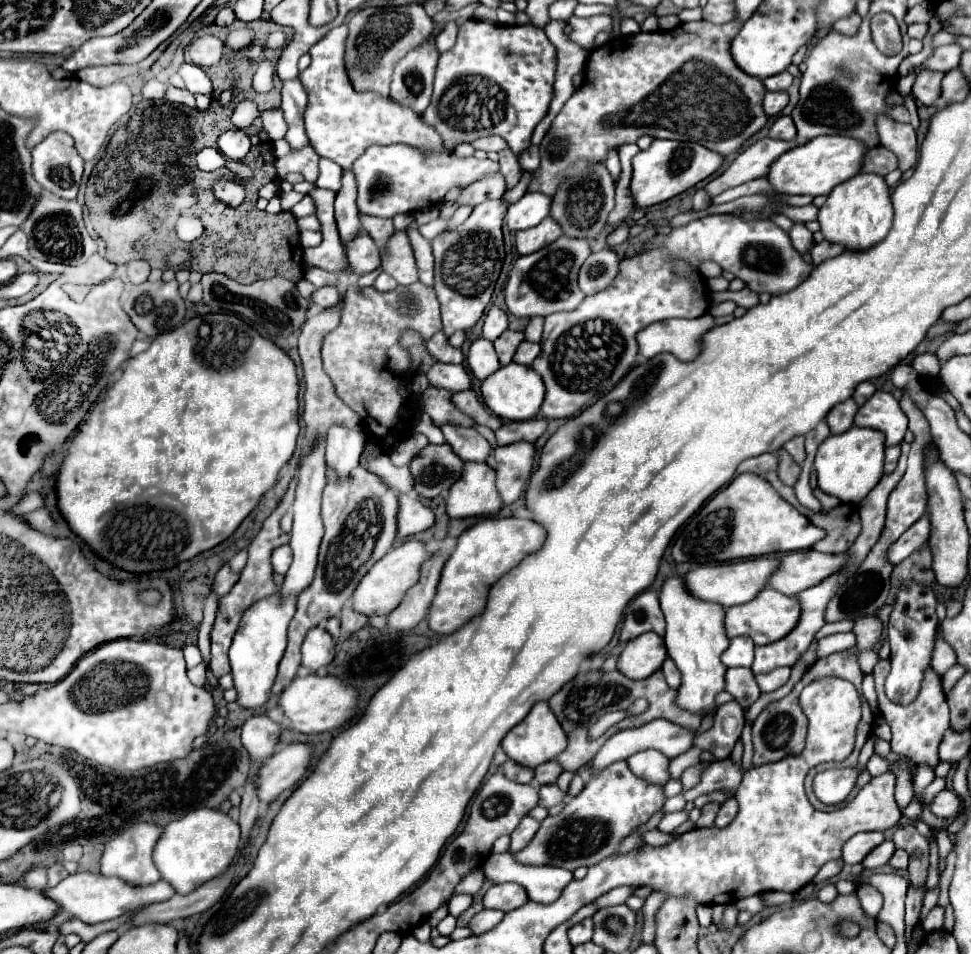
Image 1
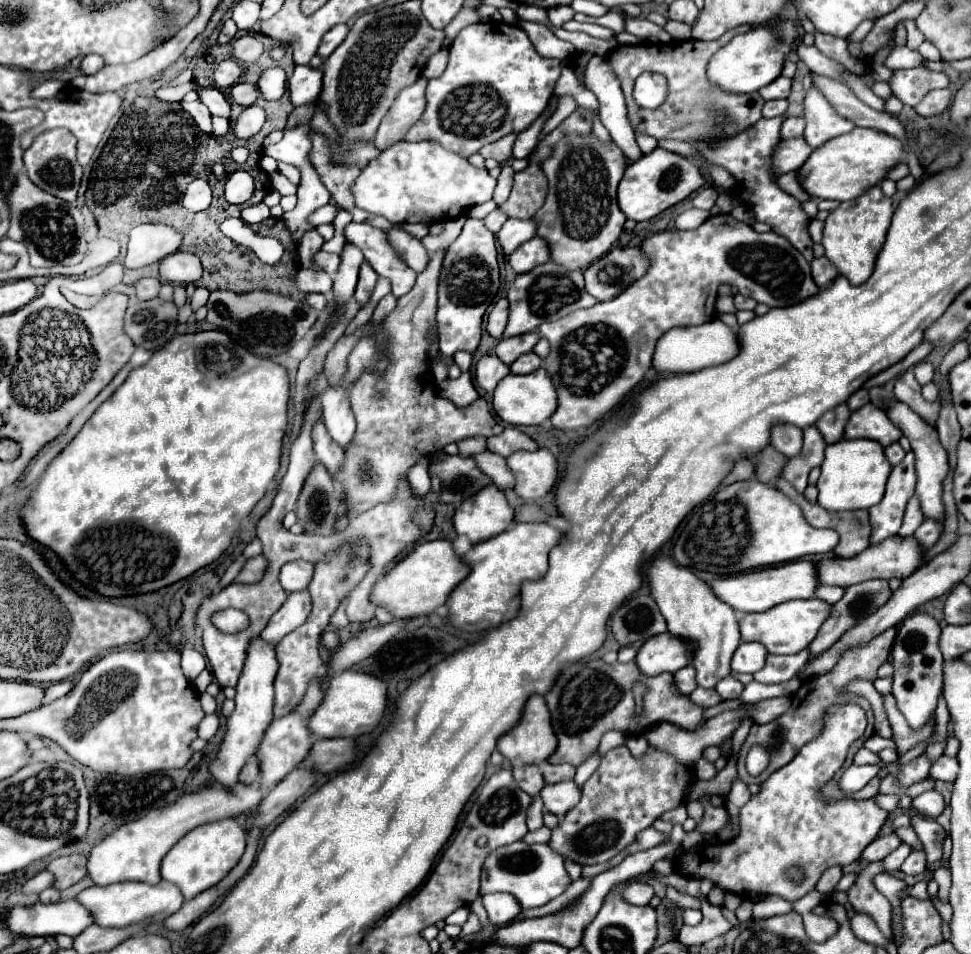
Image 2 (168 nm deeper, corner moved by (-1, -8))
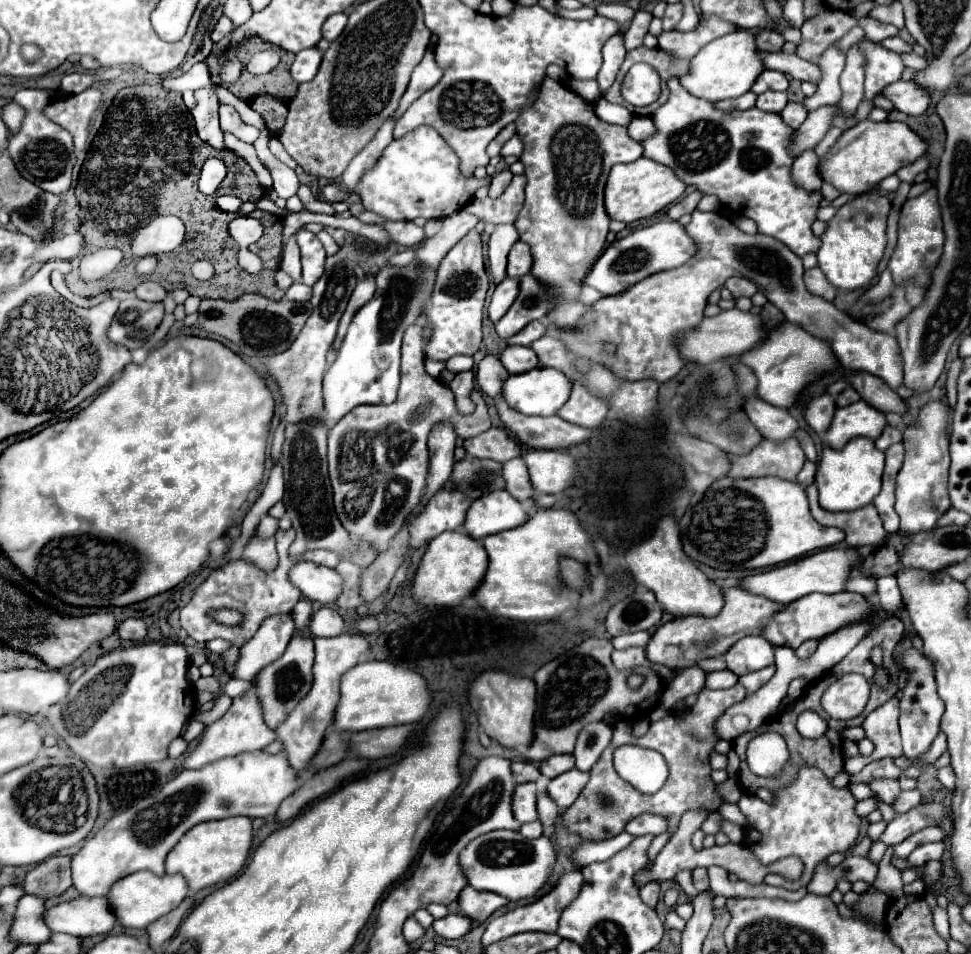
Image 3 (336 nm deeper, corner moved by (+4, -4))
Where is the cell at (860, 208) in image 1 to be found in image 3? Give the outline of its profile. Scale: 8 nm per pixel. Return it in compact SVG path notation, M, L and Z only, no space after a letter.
M870 190L838 208L836 216L828 222L824 234L820 236L822 244L818 250L818 266L822 268L822 272L826 272L828 282L834 284L838 290L850 292L868 286L868 282L874 278L876 266L886 246L884 230L889 213L890 198L876 190Z

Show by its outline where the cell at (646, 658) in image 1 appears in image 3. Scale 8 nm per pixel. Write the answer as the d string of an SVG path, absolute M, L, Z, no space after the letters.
M730 588L724 592L724 608L718 616L714 618L702 618L702 616L686 616L686 618L676 618L672 622L666 622L658 626L658 630L652 634L646 650L646 658L654 664L662 664L672 670L688 668L698 664L704 658L714 658L724 654L734 642L738 642L744 636L750 634L760 634L764 622L782 608L782 604L770 602L762 596L754 596L744 592L742 588Z

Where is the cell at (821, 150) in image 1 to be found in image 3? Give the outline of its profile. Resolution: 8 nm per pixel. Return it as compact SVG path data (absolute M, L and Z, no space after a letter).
M862 120L842 132L834 148L820 160L818 176L832 184L838 192L858 196L872 190L882 178L894 174L898 168L914 162L926 152L926 142L914 134L904 122L872 122Z

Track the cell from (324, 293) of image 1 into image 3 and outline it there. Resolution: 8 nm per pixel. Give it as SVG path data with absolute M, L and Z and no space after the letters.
M296 282L286 290L286 298L296 300L296 302L308 302L312 298L312 288L302 282Z

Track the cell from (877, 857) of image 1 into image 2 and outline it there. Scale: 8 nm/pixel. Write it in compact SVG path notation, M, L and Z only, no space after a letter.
M901 844L895 852L891 852L891 854L883 860L885 872L897 872L897 870L901 868L901 864L905 862L905 858L907 858L911 852L913 852L913 848L911 848L909 844Z

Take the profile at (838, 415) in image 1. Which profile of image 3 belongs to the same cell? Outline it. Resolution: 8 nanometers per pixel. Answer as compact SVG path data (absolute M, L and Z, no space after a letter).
M822 394L818 398L812 398L806 404L804 410L804 418L808 422L808 426L816 432L816 434L824 434L830 428L830 422L834 418L836 412L836 400L830 394Z

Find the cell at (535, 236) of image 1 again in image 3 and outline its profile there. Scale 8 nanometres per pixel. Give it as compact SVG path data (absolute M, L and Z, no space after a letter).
M518 240L508 254L508 278L520 278L532 270L532 252L522 240Z

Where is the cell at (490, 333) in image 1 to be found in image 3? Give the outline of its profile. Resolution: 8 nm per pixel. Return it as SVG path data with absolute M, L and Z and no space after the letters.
M506 278L496 286L490 308L488 308L488 316L492 322L498 322L506 314L506 310L512 306L516 294L518 294L518 280Z

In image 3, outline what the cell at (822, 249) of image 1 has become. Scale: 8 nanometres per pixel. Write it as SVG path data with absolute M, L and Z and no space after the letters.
M818 266L806 270L806 274L804 274L804 282L806 282L806 288L808 288L812 294L816 294L816 296L824 296L826 300L834 302L838 290L826 280L824 272L822 272Z

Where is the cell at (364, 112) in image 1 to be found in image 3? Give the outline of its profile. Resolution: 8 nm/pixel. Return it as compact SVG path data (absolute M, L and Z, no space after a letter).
M334 14L334 16L330 16L330 18L324 22L324 26L322 26L322 36L324 36L328 42L336 40L336 38L342 34L342 30L344 30L346 20L348 20L346 14Z

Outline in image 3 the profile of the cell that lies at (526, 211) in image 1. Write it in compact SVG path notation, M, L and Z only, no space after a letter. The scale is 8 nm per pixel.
M496 224L494 232L488 240L488 264L494 276L494 282L502 282L506 278L506 258L512 244L518 240L518 230L514 224Z

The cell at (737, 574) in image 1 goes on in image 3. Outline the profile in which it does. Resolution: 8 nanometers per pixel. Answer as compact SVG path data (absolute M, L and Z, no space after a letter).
M828 548L828 550L820 550L814 554L808 554L800 560L782 564L778 568L770 568L764 570L762 574L752 574L746 576L738 586L746 588L746 592L754 592L756 596L766 596L768 600L774 600L778 604L788 604L794 602L806 594L812 592L820 592L820 594L836 594L844 590L846 580L852 576L854 566L858 564L858 556L852 548L840 550L840 548Z

